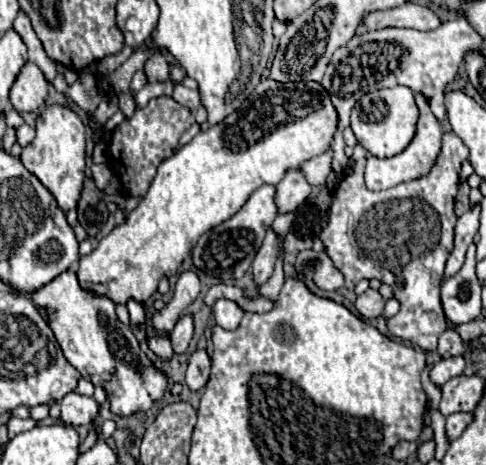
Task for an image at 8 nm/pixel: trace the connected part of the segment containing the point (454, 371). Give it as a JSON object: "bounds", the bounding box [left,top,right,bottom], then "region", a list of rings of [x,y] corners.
{"bounds":[430,357,464,387],"region":[[[450,357],[450,359],[442,359],[434,365],[434,369],[430,371],[430,379],[434,385],[442,387],[452,377],[462,375],[462,371],[464,371],[464,359],[462,357]]]}

